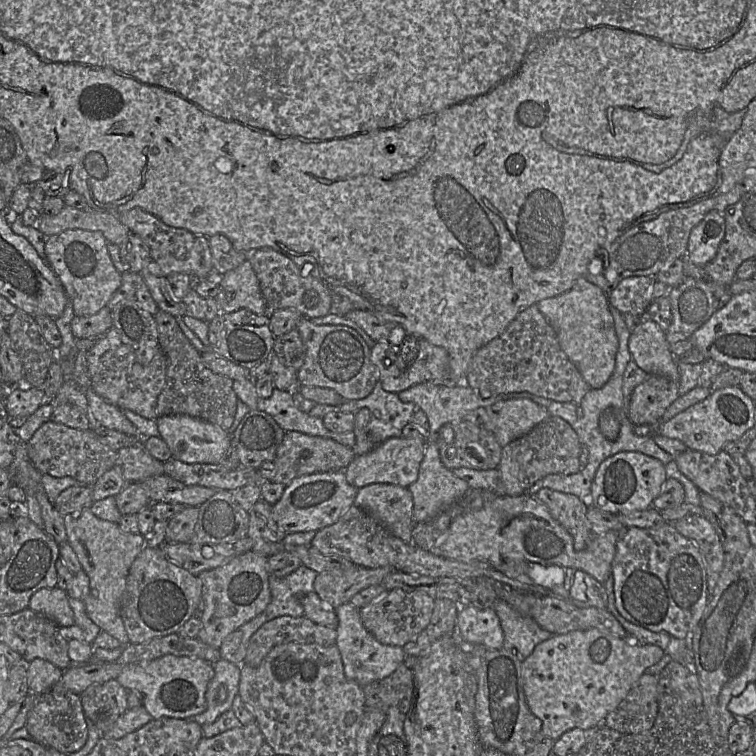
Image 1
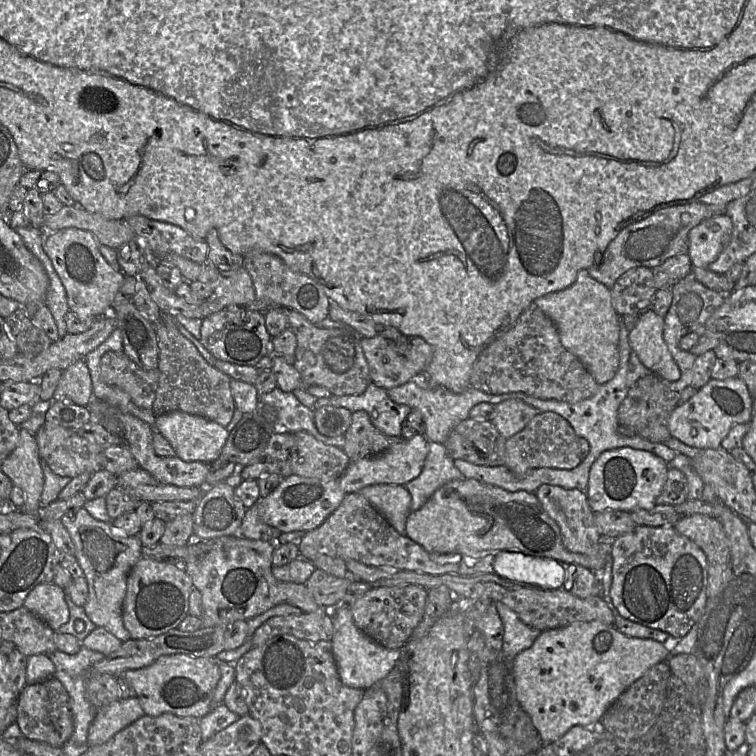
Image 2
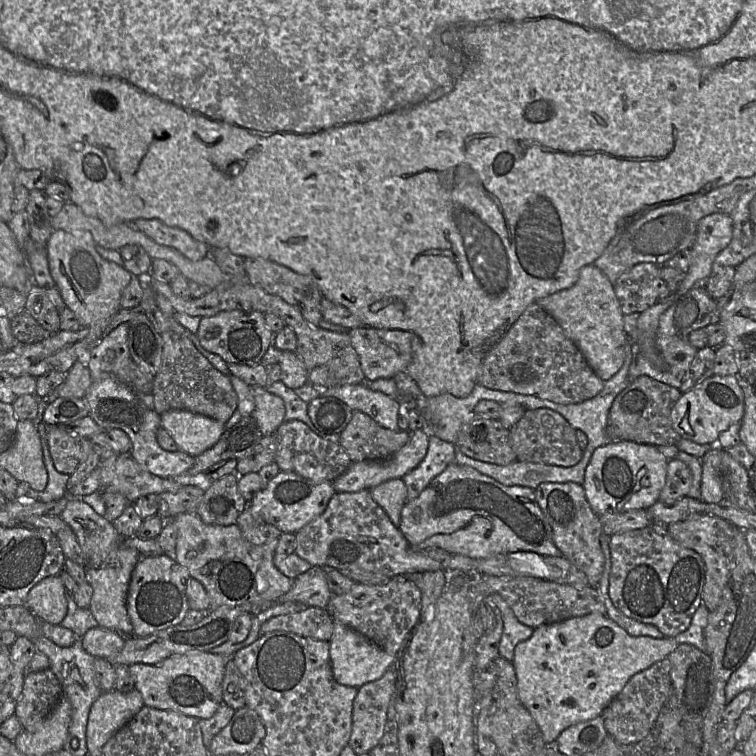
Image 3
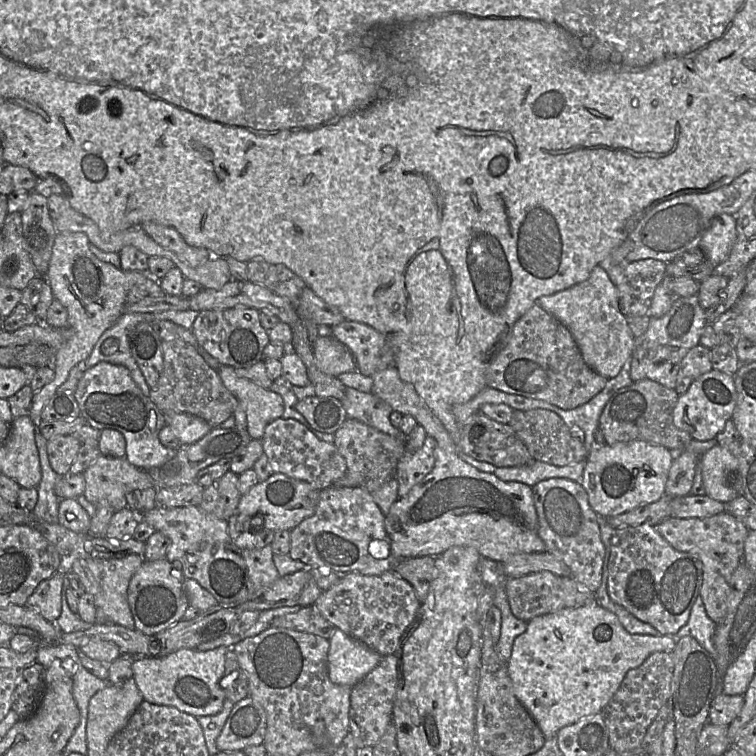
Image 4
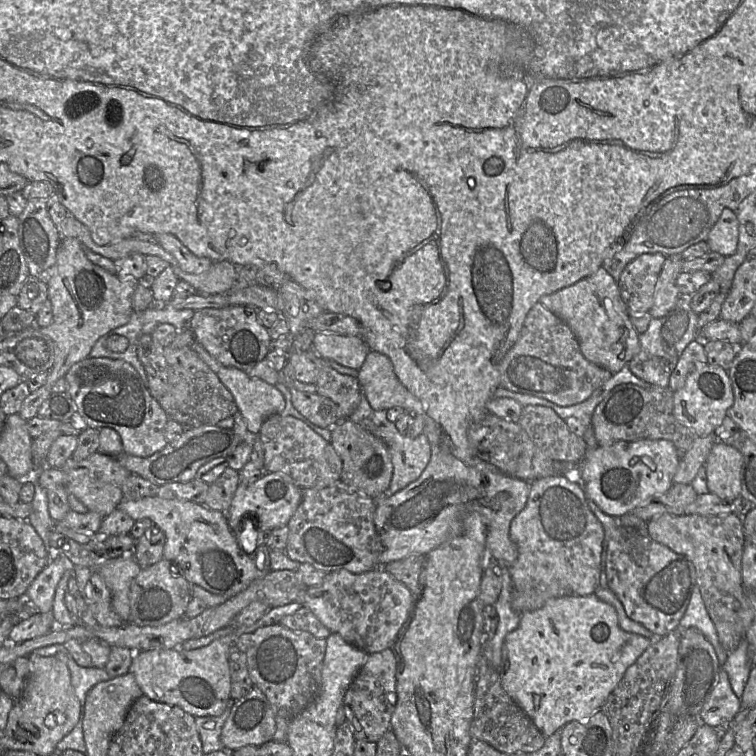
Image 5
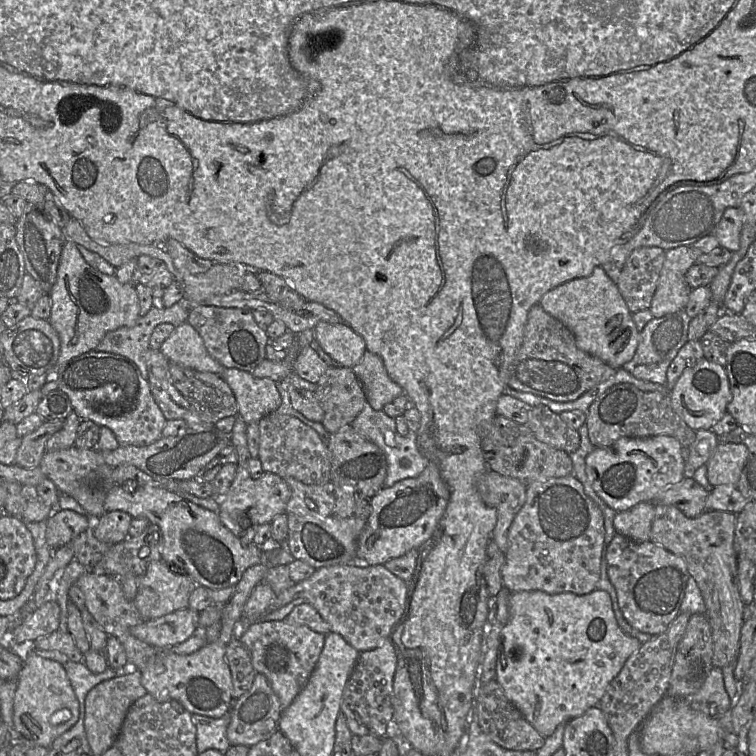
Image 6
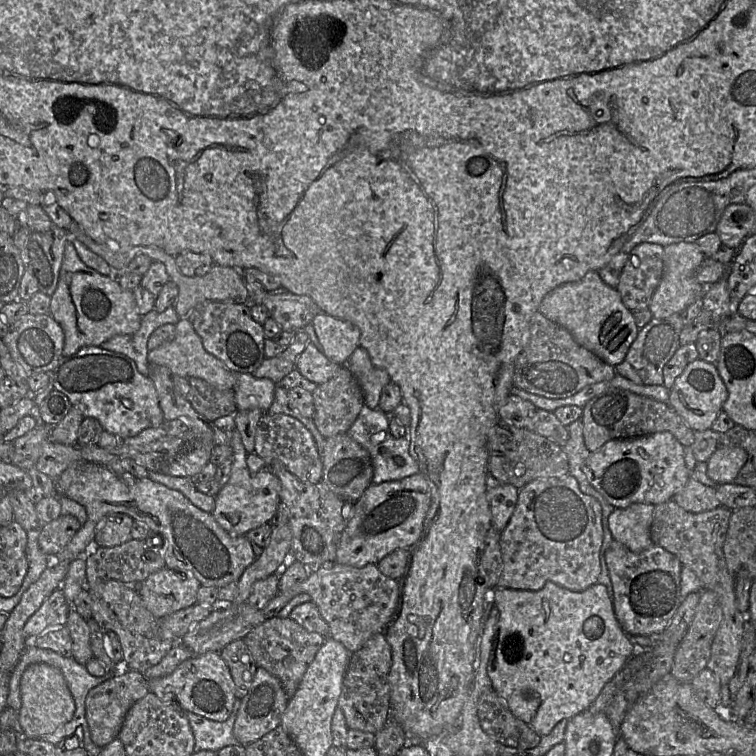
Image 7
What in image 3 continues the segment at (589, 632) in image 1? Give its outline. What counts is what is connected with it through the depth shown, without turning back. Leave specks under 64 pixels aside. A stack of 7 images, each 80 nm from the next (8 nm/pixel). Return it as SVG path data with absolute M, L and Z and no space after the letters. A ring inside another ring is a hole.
M591 613L585 616L570 618L562 622L539 626L534 628L529 639L519 642L514 650L512 664L517 677L518 697L539 726L543 734L544 742L552 742L557 740L560 733L566 728L579 722L584 722L601 716L604 709L621 692L623 687L633 675L649 668L654 663L667 658L668 655L674 651L677 645L678 644L674 637L663 637L661 639L656 639L649 636L631 636L623 628L612 621L606 614L600 613Z

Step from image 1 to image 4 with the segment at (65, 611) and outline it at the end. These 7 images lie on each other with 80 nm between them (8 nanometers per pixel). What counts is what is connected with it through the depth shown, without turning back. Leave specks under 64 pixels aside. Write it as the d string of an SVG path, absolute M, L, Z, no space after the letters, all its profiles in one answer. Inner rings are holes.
M60 570L41 581L26 601L50 623L55 623L61 614L61 592L65 583L64 571Z

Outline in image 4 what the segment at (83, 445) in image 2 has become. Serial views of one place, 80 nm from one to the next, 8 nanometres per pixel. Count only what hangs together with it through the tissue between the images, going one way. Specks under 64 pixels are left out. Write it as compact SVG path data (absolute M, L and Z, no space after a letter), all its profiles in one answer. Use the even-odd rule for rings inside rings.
M56 435L47 440L46 450L51 468L59 475L70 473L82 442L74 436Z

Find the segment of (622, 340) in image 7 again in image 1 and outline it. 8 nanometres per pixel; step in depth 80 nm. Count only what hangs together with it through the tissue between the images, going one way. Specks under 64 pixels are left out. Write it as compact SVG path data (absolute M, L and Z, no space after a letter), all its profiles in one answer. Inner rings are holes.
M578 278L567 292L536 303L554 329L560 348L591 388L602 387L615 368L618 338L609 311L608 295L585 278Z

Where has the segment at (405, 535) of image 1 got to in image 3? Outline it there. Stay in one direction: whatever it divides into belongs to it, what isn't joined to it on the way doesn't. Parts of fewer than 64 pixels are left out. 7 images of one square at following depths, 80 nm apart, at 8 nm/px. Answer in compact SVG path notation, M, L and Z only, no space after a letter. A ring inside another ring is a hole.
M391 479L371 488L374 501L383 508L391 522L398 527L401 510L407 501L407 488L402 479Z

